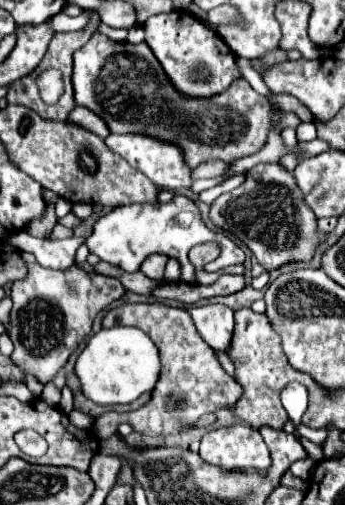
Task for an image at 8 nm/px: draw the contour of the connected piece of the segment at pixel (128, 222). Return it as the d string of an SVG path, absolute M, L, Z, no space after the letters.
M176 195L172 201L168 203L160 203L160 205L128 205L128 207L116 207L112 211L108 211L106 215L102 215L92 229L92 235L86 237L84 245L90 249L90 253L98 255L102 261L120 267L124 271L138 271L140 263L152 255L152 253L164 253L168 257L178 259L180 263L180 281L184 283L196 283L196 271L192 267L192 263L188 261L188 251L194 245L200 243L208 243L214 241L220 245L220 255L204 265L206 271L218 271L222 267L228 265L238 265L244 263L244 251L238 249L228 237L224 237L222 233L212 233L200 219L200 211L196 207L196 203L186 197L186 195Z

